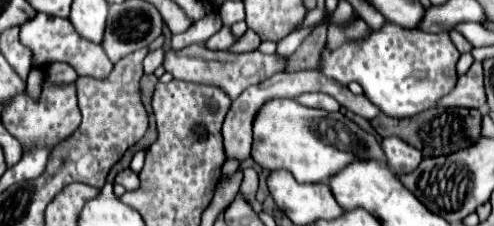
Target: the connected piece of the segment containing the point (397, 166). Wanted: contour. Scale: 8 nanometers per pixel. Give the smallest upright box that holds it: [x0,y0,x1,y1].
[382,137,422,175]

